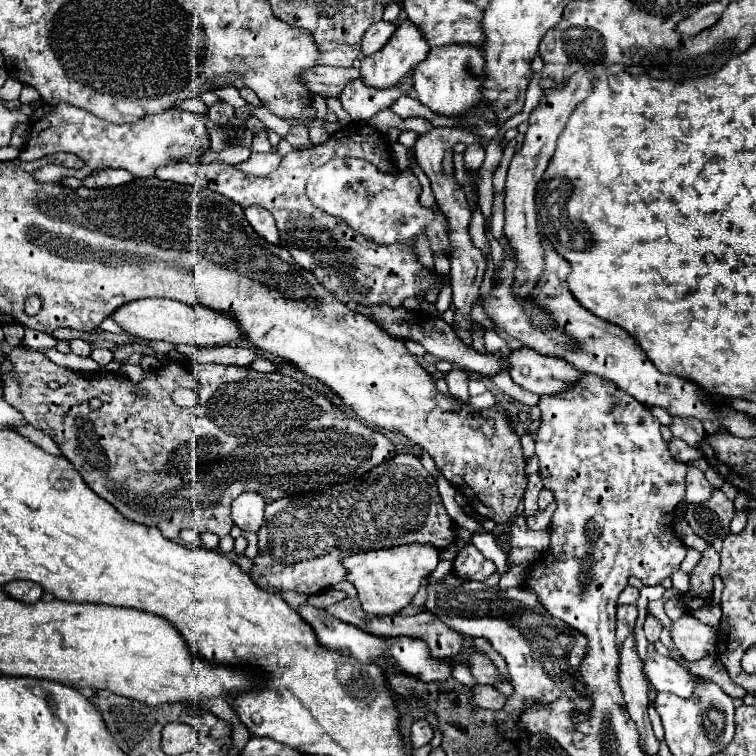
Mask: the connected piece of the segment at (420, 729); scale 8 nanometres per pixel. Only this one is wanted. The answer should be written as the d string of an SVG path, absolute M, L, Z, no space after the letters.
M426 719L416 721L416 723L412 725L412 747L414 747L414 749L418 749L418 747L422 747L422 745L430 743L432 733L434 733L434 731L432 731L432 727L428 725L428 721L426 721Z

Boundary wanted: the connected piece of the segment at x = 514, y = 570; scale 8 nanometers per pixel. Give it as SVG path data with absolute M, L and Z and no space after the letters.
M520 565L510 567L510 571L506 575L502 575L498 587L508 589L508 587L520 587L524 585L526 579L526 571Z

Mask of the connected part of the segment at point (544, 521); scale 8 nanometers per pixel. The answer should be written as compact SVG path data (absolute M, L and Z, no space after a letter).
M546 509L546 511L542 511L542 513L534 515L534 517L528 517L528 519L526 519L526 525L528 525L532 531L542 531L542 529L548 529L550 519L552 519L552 511Z

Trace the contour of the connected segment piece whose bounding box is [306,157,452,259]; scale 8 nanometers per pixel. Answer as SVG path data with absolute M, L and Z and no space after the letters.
M354 157L332 159L324 163L312 171L306 183L306 195L312 205L336 219L342 219L356 235L380 245L402 243L414 249L416 237L424 233L434 257L442 253L450 259L452 247L448 241L448 219L440 207L422 207L418 201L420 191L420 181L414 173L382 173L372 163Z

